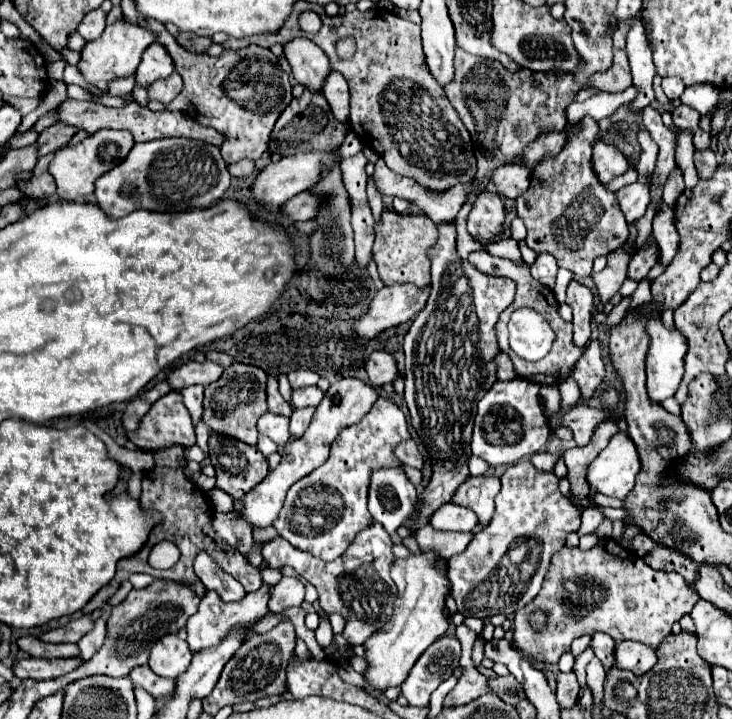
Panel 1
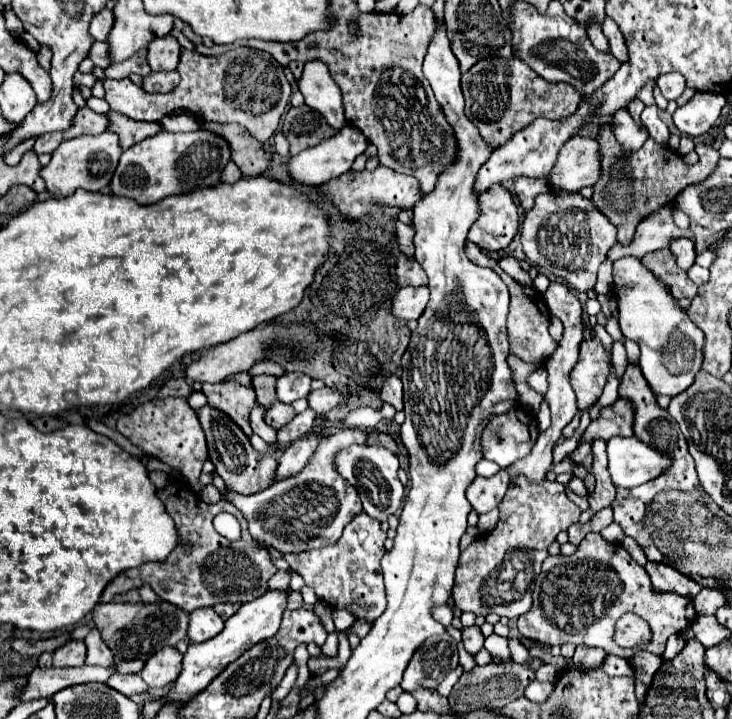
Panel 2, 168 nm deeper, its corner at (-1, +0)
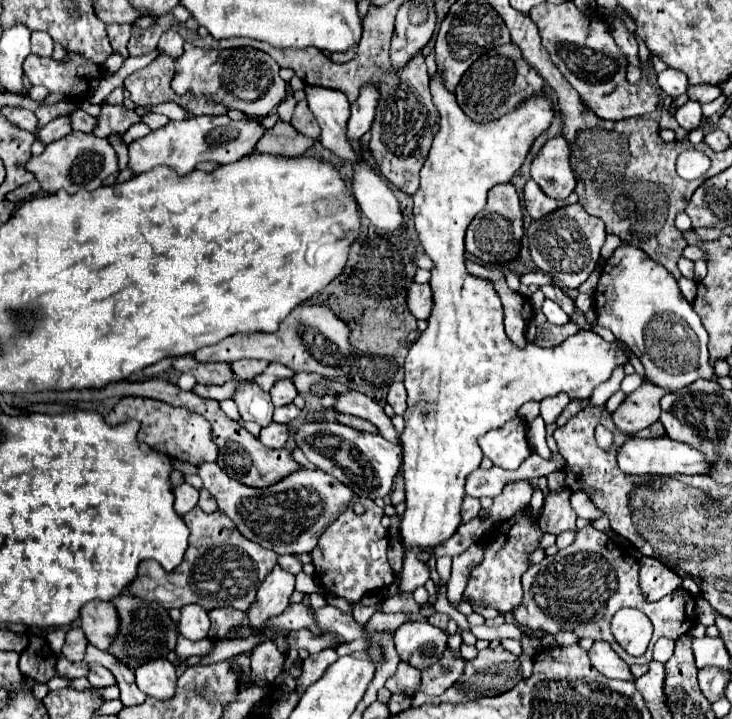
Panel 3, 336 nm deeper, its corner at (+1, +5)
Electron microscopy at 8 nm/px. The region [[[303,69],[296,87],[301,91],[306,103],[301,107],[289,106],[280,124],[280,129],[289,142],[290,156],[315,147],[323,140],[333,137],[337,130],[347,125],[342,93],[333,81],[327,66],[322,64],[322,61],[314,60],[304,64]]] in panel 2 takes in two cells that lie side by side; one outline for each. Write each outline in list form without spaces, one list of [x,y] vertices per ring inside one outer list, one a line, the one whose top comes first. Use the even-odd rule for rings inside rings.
[[[314,60],[304,64],[303,69],[296,87],[304,96],[305,105],[319,113],[331,129],[342,129],[347,125],[343,97],[327,66],[322,61]]]
[[[308,105],[287,108],[280,124],[287,142],[289,142],[289,155],[295,156],[318,143],[333,137],[337,130],[331,129],[324,122],[319,113],[310,109]]]

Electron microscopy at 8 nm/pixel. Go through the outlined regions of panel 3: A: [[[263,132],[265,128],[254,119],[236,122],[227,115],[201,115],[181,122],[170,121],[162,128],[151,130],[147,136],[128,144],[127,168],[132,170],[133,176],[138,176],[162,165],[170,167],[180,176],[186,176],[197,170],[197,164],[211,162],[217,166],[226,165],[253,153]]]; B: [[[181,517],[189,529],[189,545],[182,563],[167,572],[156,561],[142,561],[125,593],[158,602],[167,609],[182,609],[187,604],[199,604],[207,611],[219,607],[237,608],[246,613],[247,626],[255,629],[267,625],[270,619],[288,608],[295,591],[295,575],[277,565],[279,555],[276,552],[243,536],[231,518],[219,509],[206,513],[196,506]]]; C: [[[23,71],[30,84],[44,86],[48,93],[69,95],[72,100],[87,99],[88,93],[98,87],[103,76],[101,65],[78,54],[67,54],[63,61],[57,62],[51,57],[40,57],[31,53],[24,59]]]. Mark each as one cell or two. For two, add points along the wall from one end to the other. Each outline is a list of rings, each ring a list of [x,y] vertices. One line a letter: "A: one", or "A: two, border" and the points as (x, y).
A: one
B: two, border (277, 565), (265, 576), (257, 588), (255, 597), (246, 612)
C: one

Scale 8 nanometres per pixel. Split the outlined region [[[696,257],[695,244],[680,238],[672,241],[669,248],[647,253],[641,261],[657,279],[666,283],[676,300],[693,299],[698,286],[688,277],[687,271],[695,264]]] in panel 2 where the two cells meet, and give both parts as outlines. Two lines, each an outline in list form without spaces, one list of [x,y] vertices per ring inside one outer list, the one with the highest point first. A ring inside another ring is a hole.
[[[680,238],[670,243],[669,249],[672,250],[672,253],[676,257],[677,265],[682,270],[687,272],[695,264],[694,260],[697,257],[697,252],[693,242]]]
[[[669,248],[647,253],[641,261],[657,279],[666,283],[676,300],[693,299],[697,294],[698,286],[677,265],[676,257]]]

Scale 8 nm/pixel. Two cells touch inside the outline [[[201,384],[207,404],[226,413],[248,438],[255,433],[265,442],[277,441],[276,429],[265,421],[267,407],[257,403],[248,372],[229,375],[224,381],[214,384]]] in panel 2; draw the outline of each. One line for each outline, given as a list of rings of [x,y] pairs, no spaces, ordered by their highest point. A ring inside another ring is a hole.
[[[235,373],[226,377],[224,381],[201,384],[201,392],[206,396],[207,404],[226,413],[249,438],[253,433],[249,415],[257,404],[249,373]]]
[[[257,403],[250,411],[249,420],[252,432],[259,435],[265,442],[274,442],[276,440],[276,429],[265,421],[267,407]]]

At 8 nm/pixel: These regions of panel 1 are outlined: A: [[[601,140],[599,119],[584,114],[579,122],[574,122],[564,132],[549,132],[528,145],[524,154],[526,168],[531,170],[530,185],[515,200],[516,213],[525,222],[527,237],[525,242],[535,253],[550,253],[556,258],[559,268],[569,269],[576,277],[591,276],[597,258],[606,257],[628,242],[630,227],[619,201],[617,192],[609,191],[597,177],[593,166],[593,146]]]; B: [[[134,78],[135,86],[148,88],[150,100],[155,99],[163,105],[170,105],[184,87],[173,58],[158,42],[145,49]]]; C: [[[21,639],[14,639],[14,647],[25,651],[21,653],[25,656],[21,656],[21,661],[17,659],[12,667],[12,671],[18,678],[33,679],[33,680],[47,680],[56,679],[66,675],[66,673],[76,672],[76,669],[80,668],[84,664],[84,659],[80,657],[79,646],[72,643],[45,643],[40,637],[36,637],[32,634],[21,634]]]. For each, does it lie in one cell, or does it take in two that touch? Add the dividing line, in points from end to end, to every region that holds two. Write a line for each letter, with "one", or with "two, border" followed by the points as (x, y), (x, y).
A: two, border (568, 128), (564, 143), (554, 153), (546, 153), (531, 170)
B: two, border (175, 72), (172, 72), (165, 78), (157, 79), (148, 88)
C: two, border (25, 655), (38, 658), (79, 656)

